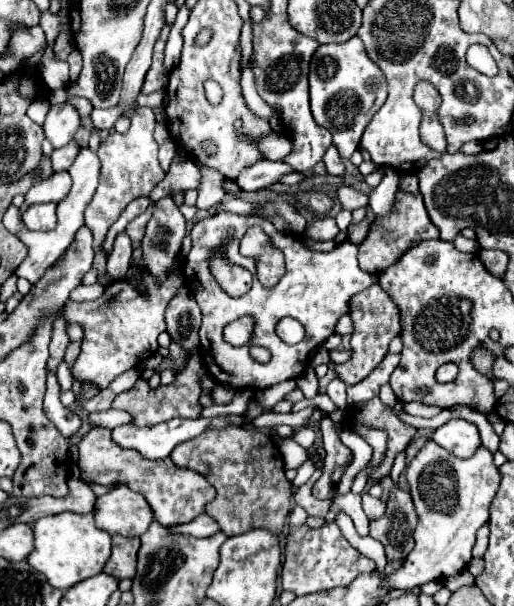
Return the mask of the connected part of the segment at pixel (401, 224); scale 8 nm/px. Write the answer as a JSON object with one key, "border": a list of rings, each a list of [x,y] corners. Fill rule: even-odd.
{"border":[[[397,192],[397,200],[399,200],[399,204],[397,204],[395,212],[389,218],[375,218],[373,226],[371,226],[371,238],[367,238],[367,242],[363,242],[363,246],[359,246],[357,260],[359,260],[359,268],[363,272],[381,274],[385,268],[389,268],[403,256],[403,252],[409,248],[411,242],[439,238],[439,230],[431,224],[427,210],[423,206],[421,194],[411,198],[411,194]]]}

